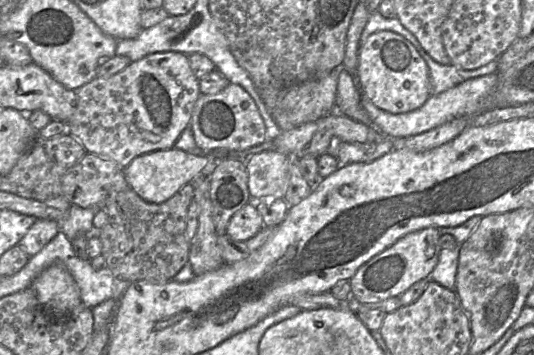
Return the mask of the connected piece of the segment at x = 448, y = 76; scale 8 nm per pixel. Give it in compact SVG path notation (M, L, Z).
M415 48L427 63L430 95L445 92L458 84L477 77L497 72L497 61L492 61L474 70L464 70L454 65L442 65L434 61L423 48Z

